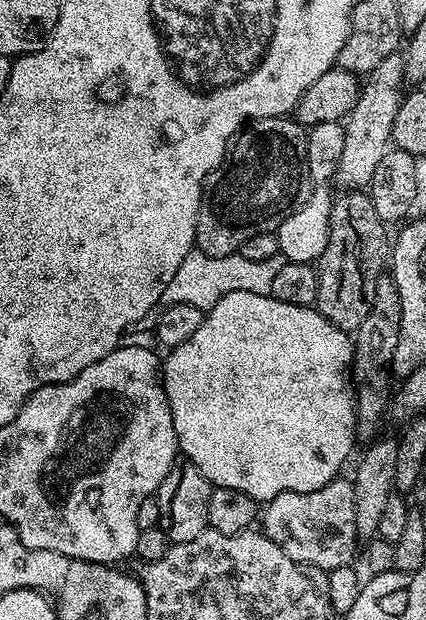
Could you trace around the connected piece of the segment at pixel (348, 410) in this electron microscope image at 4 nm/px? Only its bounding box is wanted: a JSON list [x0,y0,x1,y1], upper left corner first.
[160,292,358,504]

